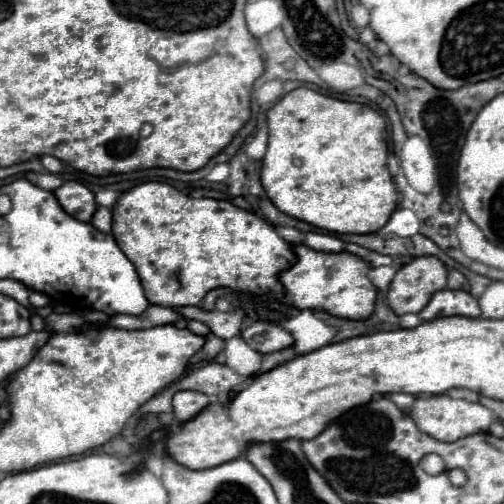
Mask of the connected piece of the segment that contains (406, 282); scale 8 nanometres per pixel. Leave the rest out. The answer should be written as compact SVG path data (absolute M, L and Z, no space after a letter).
M416 257L390 283L388 303L396 315L420 313L436 291L446 287L446 267L438 257Z

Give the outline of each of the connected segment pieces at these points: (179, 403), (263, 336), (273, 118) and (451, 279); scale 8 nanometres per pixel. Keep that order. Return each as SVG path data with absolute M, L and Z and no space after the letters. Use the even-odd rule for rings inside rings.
M178 391L174 395L174 415L180 423L194 419L206 405L210 405L210 397L198 391Z
M254 321L252 325L248 325L246 329L242 329L240 337L254 349L260 353L272 353L272 351L280 351L284 347L290 347L294 343L292 335L284 329L280 329L278 325L266 323L266 321Z
M300 87L284 95L268 111L268 133L268 151L262 159L262 185L282 213L332 233L364 235L376 233L386 225L398 207L398 191L386 165L386 123L376 109Z
M456 269L448 271L448 287L450 287L450 289L464 289L464 291L470 291L468 279L466 279L460 271L456 271Z

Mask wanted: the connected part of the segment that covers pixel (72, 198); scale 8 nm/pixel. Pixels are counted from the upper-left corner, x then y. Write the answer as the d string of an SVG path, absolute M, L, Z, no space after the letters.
M66 181L54 193L56 193L56 199L60 201L60 207L68 215L86 223L92 219L96 211L96 201L94 201L94 193L88 187L84 187L78 181Z

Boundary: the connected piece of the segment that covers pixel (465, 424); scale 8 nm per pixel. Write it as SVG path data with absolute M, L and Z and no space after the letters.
M432 395L432 397L418 397L414 407L410 409L410 417L416 421L418 429L438 441L452 443L462 437L474 433L486 433L490 423L494 421L494 413L480 403L470 403L464 399L452 399L448 395Z

